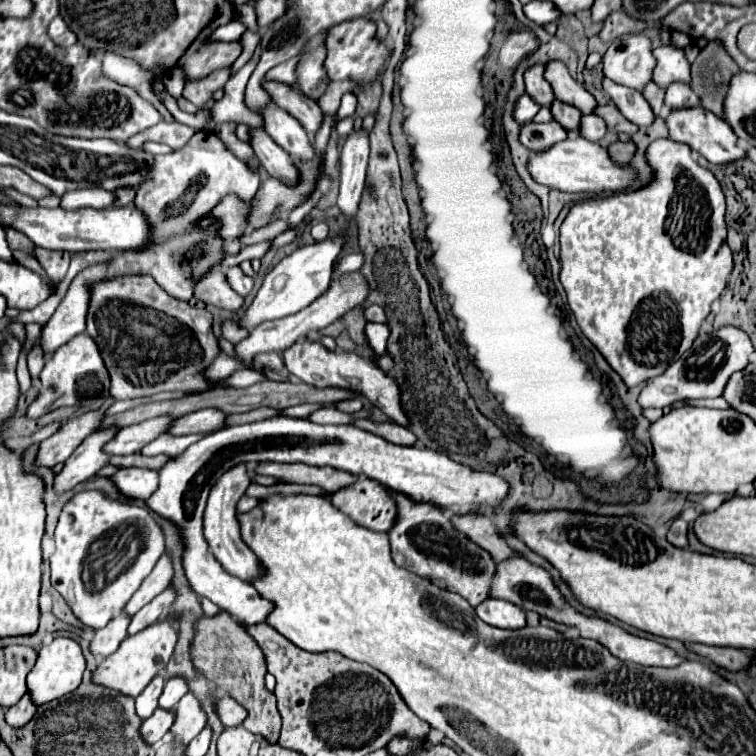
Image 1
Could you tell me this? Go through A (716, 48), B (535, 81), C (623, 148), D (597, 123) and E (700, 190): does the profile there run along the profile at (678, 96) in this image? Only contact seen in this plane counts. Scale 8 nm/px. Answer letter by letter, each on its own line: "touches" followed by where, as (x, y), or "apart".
A: touches (696, 94)
B: apart
C: apart
D: apart
E: apart

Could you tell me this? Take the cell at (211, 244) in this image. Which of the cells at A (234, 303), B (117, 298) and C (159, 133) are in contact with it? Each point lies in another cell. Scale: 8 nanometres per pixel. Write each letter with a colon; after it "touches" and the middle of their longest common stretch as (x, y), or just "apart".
A: touches (203, 276)
B: touches (124, 276)
C: touches (185, 143)

